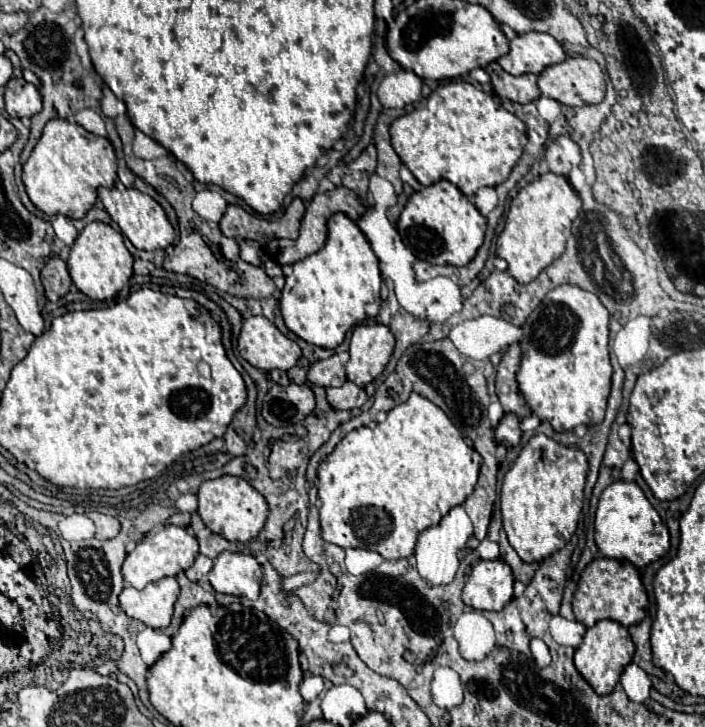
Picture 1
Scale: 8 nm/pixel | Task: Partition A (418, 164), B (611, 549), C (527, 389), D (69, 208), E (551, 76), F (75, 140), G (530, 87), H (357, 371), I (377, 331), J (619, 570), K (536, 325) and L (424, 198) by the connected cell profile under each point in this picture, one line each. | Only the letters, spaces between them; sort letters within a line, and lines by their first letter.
A
B
C K
D F
E
G
H I
J
L

